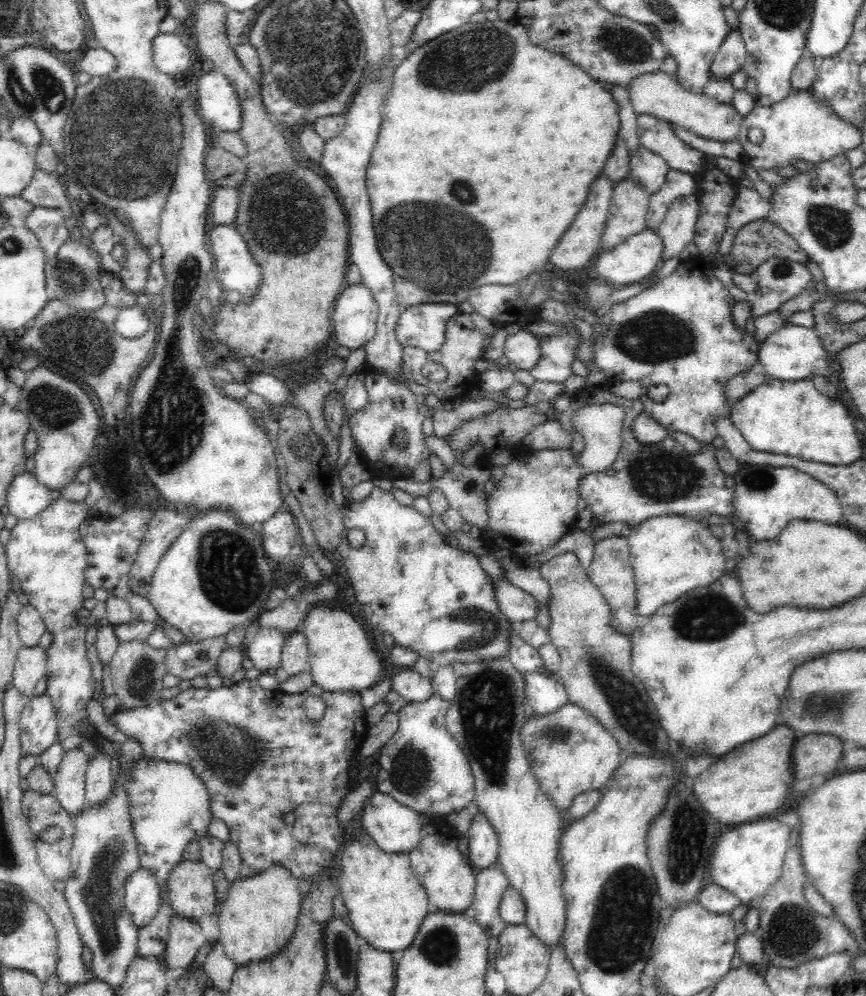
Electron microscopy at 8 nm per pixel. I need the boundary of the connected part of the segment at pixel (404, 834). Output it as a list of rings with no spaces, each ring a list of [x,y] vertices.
[[[374,792],[360,812],[357,825],[377,846],[388,853],[408,853],[421,842],[421,821],[419,813],[398,803],[383,792]]]

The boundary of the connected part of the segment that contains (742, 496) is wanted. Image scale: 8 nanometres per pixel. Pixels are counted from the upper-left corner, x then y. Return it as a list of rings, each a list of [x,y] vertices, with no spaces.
[[[742,465],[735,475],[732,502],[734,514],[744,522],[747,535],[755,542],[778,536],[790,520],[816,520],[828,524],[843,521],[843,512],[834,491],[791,466]]]

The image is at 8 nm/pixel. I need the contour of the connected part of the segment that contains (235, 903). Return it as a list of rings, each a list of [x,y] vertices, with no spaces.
[[[272,866],[268,871],[234,881],[224,904],[218,907],[220,936],[215,942],[222,945],[226,957],[237,967],[270,960],[291,941],[303,902],[298,882],[290,871],[280,866]]]

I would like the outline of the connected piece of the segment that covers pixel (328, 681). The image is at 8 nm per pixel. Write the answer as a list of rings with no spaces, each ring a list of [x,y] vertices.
[[[326,606],[314,607],[303,620],[299,630],[307,639],[308,670],[313,684],[320,685],[328,692],[362,692],[378,683],[382,660],[366,637],[364,628],[350,612]]]

